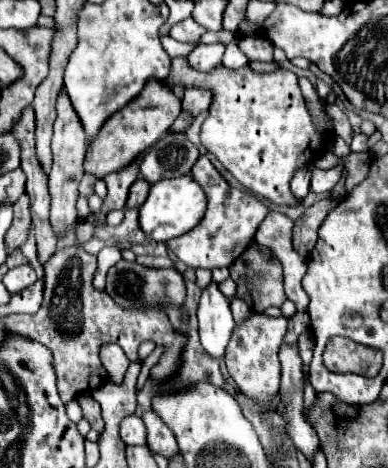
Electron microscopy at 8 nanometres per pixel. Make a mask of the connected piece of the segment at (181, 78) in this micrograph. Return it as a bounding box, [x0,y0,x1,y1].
[165,56,323,206]

